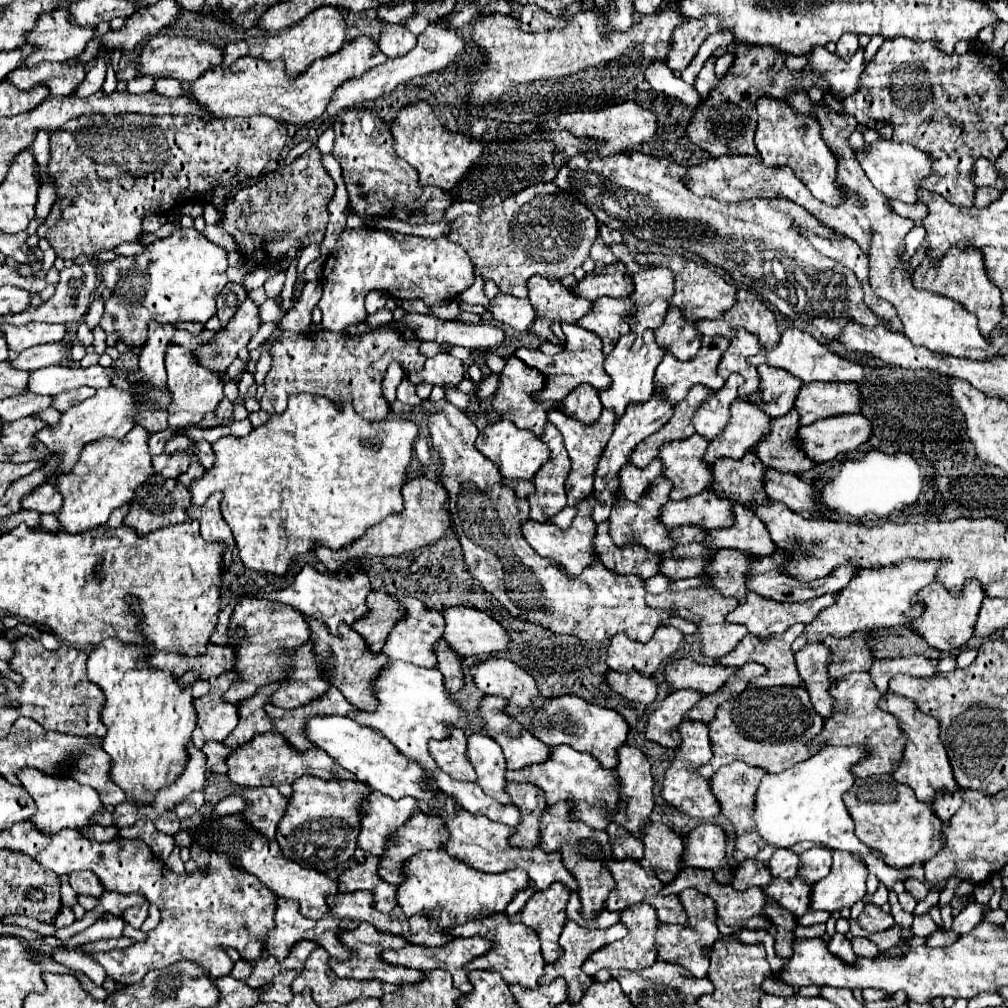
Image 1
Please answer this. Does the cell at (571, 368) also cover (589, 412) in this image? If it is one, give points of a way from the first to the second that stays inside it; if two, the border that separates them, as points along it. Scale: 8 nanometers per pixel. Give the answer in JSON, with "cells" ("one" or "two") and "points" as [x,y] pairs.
{"cells":"two","points":[[558,406],[577,386],[590,384],[600,391]]}

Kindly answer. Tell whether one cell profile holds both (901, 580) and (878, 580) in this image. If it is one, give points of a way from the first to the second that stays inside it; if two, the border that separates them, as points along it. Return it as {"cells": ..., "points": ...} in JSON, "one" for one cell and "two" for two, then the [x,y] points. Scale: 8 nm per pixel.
{"cells":"one","points":[[889,586]]}

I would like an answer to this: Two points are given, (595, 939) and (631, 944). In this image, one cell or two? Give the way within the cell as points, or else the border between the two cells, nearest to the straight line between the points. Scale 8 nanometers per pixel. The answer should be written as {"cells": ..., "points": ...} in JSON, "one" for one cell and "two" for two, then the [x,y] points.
{"cells":"two","points":[[594,977],[582,973],[583,964],[591,957],[591,954],[594,954],[607,944],[622,940],[628,934],[627,926],[621,921]]}

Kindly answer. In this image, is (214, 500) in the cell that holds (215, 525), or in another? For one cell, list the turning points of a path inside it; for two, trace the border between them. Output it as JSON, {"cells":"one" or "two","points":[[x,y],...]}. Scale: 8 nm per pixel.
{"cells":"one","points":[[215,513]]}

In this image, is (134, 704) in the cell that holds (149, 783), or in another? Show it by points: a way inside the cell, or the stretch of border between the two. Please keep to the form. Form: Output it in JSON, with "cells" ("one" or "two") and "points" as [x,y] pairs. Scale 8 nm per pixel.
{"cells":"one","points":[[151,743]]}

